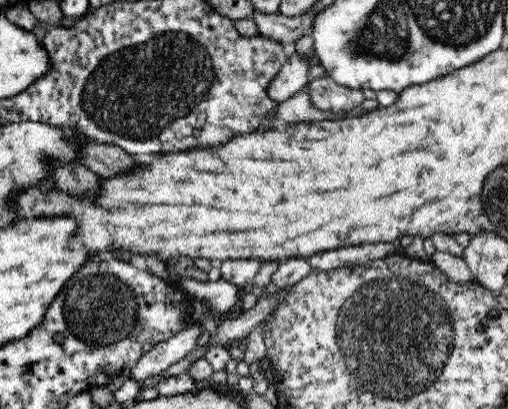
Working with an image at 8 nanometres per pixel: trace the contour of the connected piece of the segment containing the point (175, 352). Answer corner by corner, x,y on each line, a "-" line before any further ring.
201,319
190,323
175,336
156,344
152,351
146,352
131,368
130,379
141,385
146,379
166,373
168,367
186,357
197,346
203,324

